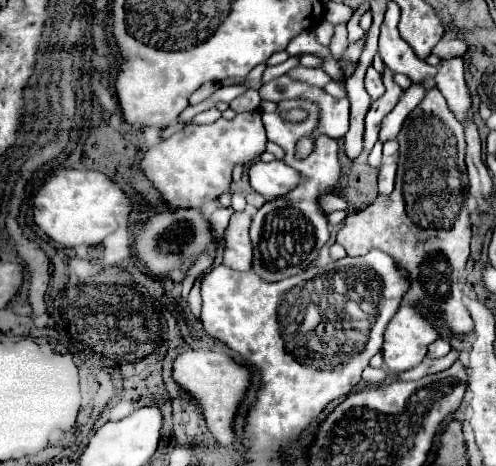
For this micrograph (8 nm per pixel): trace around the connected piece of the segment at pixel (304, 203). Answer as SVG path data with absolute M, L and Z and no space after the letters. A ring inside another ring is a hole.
M292 98L278 102L278 110L272 114L262 114L262 122L268 134L268 140L278 144L284 150L284 162L294 168L300 174L300 182L294 190L290 190L282 198L268 200L252 218L250 224L250 240L254 248L252 256L252 272L258 274L264 282L278 282L288 276L298 274L300 270L308 268L308 264L316 258L318 250L330 240L330 224L326 214L320 208L320 196L322 194L334 194L338 192L338 182L342 176L342 166L338 158L338 142L326 134L316 138L316 148L306 160L294 158L294 146L296 142L314 132L320 124L320 108L316 102L306 98ZM290 108L304 108L308 112L306 122L302 124L290 124L280 118L282 110Z

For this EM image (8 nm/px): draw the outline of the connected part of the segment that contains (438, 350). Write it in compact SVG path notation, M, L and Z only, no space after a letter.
M438 338L428 346L428 358L442 358L450 352L450 342L446 338Z

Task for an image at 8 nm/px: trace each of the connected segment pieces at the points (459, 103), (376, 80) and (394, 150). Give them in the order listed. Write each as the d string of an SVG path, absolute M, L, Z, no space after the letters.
M462 56L444 58L438 64L436 86L444 94L448 106L454 110L456 118L462 122L464 114L470 112L470 94L466 90L466 82L464 82L464 58Z
M372 66L368 68L368 72L366 72L366 90L368 90L368 94L370 94L370 98L372 100L376 100L376 98L380 98L382 94L384 94L384 82L382 82L382 74L380 72L376 72Z
M389 140L383 144L382 165L392 163L398 159L399 144L396 140Z

